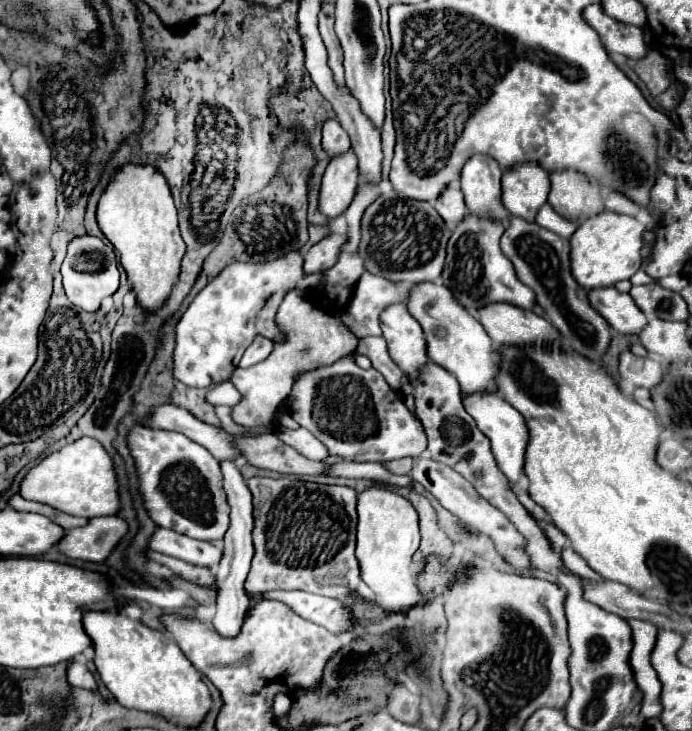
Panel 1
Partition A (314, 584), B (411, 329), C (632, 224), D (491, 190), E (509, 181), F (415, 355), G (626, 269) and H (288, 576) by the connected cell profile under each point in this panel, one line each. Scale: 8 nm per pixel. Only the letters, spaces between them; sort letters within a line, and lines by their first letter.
A H
B F
C G
D
E

